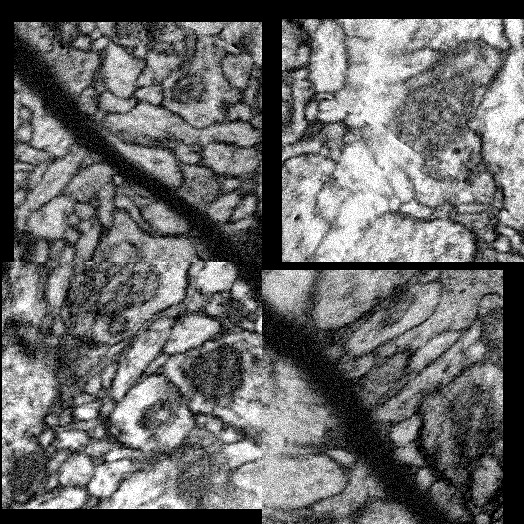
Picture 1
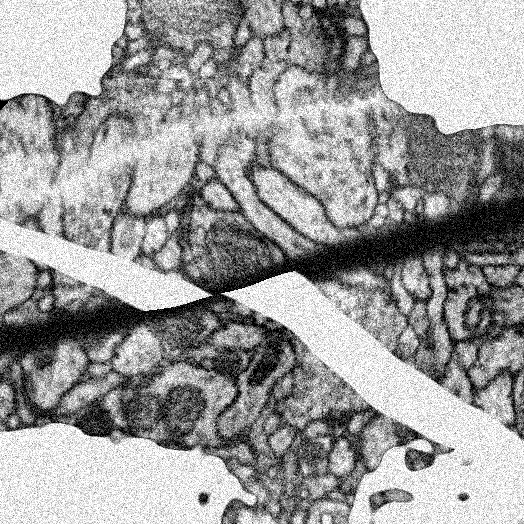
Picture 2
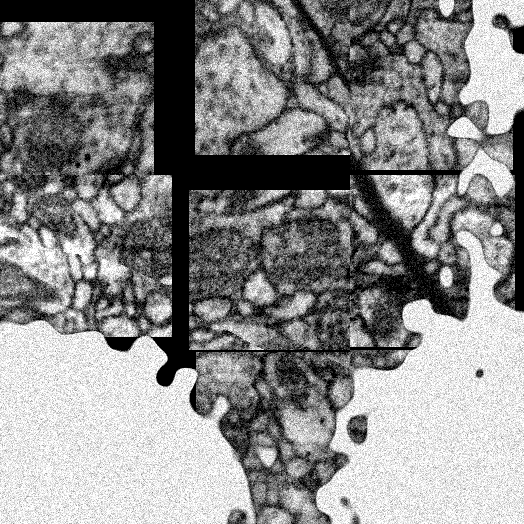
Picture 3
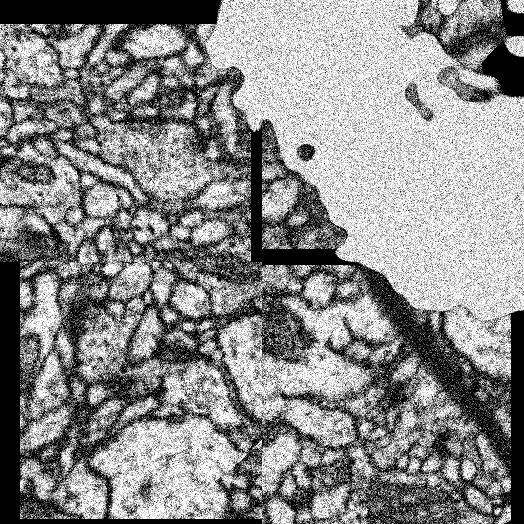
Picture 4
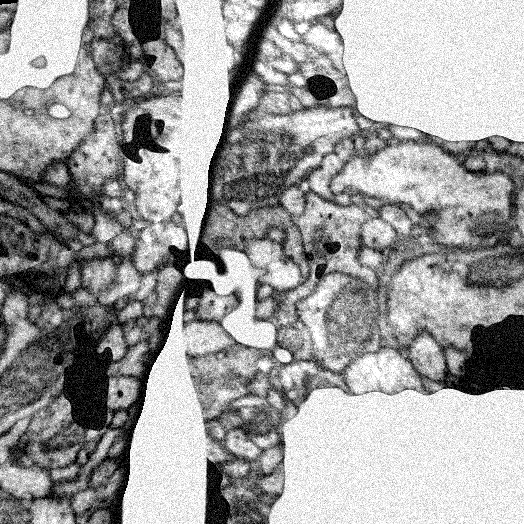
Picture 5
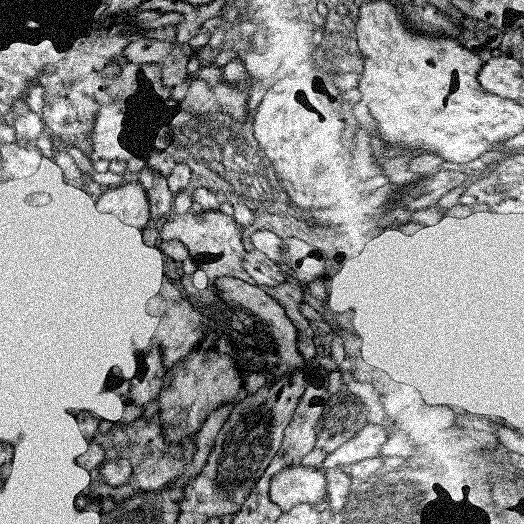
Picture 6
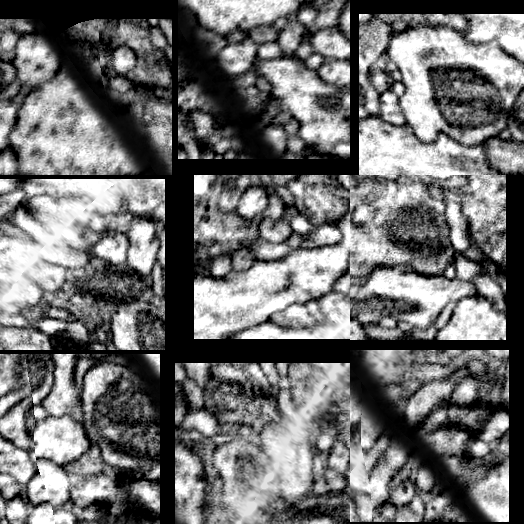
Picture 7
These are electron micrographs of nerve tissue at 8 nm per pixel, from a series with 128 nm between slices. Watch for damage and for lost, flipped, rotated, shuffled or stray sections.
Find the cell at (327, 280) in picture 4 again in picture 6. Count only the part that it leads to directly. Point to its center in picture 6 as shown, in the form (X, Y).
(242, 214)

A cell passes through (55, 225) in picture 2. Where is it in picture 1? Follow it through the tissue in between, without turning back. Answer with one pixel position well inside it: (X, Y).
(346, 458)

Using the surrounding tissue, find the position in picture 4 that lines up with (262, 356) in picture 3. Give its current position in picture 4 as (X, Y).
(221, 180)

